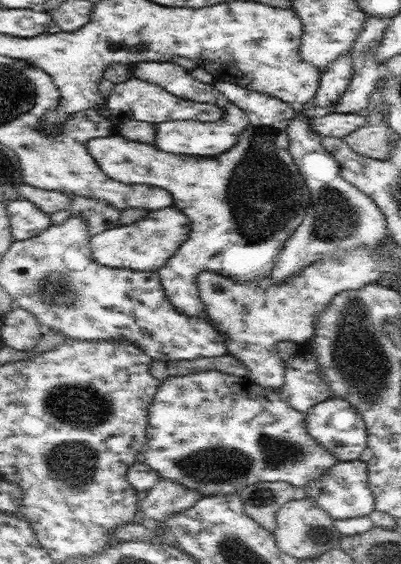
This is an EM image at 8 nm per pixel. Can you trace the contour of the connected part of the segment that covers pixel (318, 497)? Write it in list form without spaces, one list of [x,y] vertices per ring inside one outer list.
[[[337,461],[323,478],[311,483],[302,495],[316,500],[333,518],[357,518],[370,515],[376,506],[375,494],[370,486],[369,470],[365,461]]]

